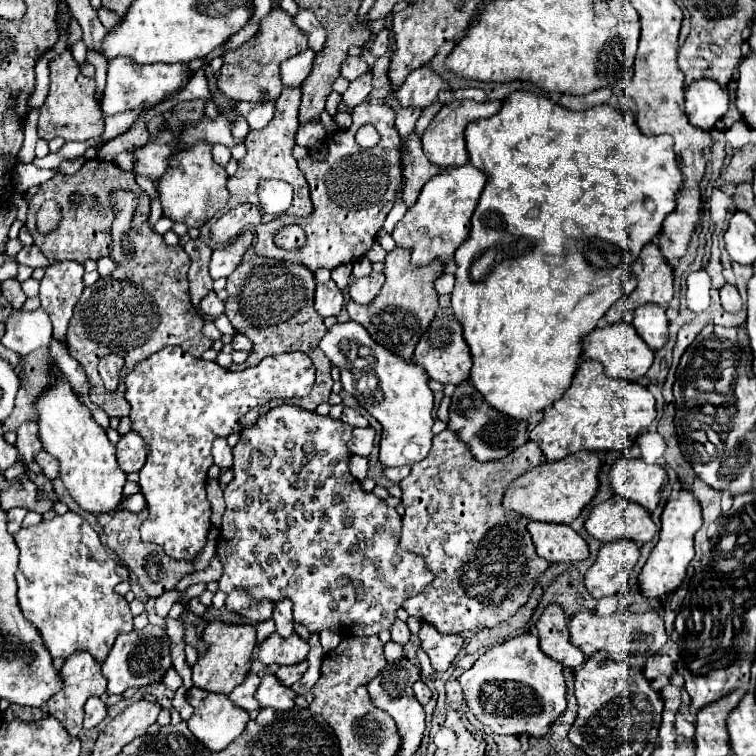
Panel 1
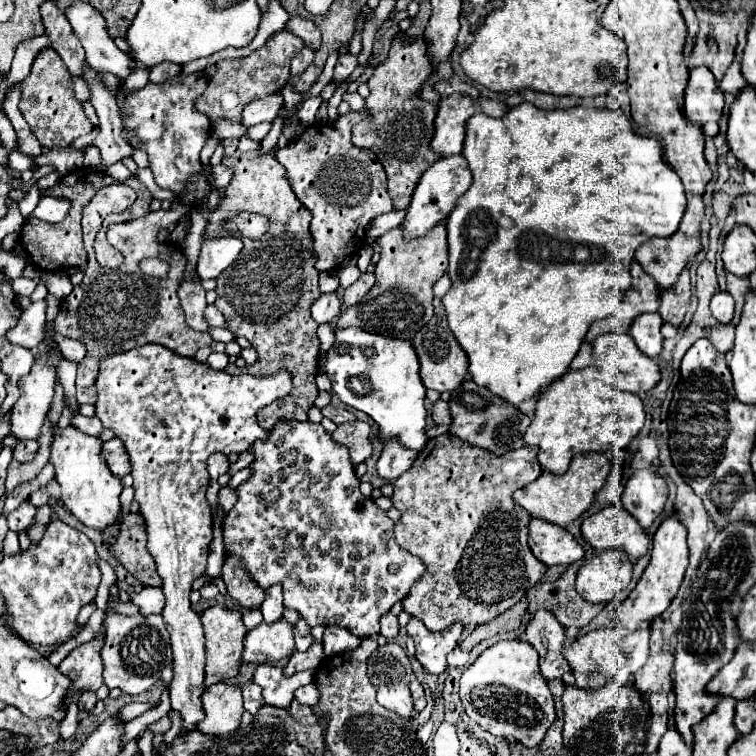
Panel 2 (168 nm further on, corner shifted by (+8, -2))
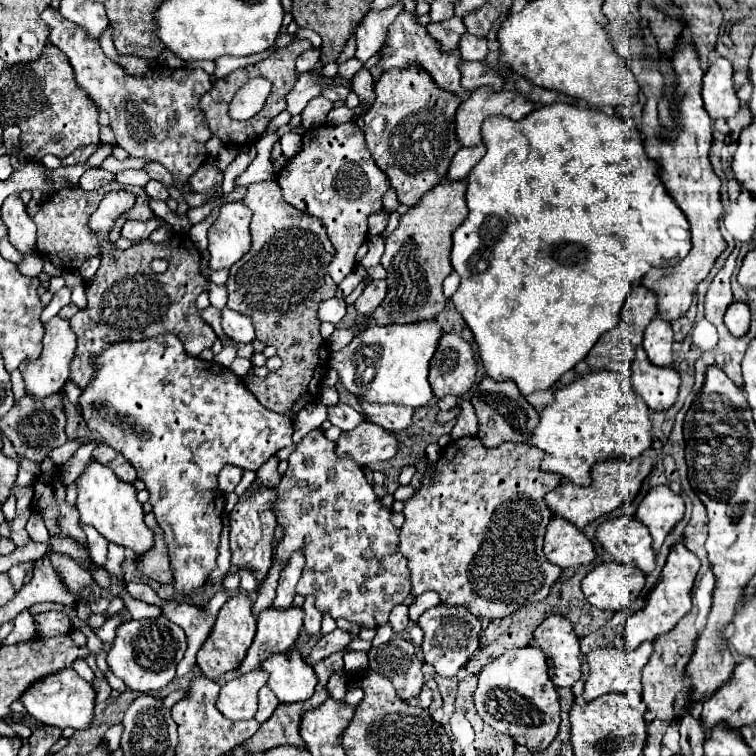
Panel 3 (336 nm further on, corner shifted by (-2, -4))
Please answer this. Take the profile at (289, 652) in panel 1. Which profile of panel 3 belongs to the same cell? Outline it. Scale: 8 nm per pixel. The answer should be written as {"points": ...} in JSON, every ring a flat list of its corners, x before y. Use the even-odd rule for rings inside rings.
{"points":[[266,609,258,615,258,631,246,653,246,659,240,665,240,673,250,673,258,669,270,655,286,653,294,647,300,631,302,631,302,609,276,611]]}

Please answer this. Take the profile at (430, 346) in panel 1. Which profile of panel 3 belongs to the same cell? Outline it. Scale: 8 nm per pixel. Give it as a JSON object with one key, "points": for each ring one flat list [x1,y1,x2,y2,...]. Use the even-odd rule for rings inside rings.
{"points":[[444,333,438,341,438,349,430,361,430,385,436,397,444,397,444,395,456,395,462,397,464,393,470,391,470,387,476,381,476,359,472,353,470,343,466,343,462,337,454,335,454,333]]}

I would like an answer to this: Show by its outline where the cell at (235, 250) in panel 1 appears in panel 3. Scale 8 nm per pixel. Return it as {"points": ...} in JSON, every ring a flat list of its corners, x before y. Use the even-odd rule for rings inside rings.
{"points":[[242,201,226,203,220,209,218,221,208,229,208,251,212,255,210,269,230,269,250,249,250,219,248,207]]}

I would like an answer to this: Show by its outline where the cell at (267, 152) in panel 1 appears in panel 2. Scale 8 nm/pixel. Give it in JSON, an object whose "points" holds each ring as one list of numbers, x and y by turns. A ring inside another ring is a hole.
{"points":[[258,149,252,153,236,151,230,157,224,155,222,163,234,171,234,177,224,189,222,207,209,217,204,239,230,234,231,231,223,228,224,221,243,211,270,219,270,231,266,231,262,239,242,237,242,253,230,269,222,271,218,277,218,299,214,303,226,317,228,329,240,337,246,337,258,351,258,363,246,365,244,369,226,369,226,373,248,373,262,377,282,369,290,371,294,377,294,391,290,391,286,399,278,399,258,411,258,423,270,431,282,419,306,421,308,409,314,405,318,395,316,373,320,341,316,337,318,323,310,317,310,307,318,299,320,289,318,271,314,269,314,241,310,235,312,215,296,199,284,177,286,171,274,155,260,155]]}

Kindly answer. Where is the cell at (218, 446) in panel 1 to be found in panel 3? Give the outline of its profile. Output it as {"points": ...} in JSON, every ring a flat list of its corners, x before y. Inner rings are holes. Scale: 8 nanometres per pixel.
{"points":[[226,465,218,475,218,487,222,493,232,493,234,487,240,483,240,479,242,479,242,469,236,465]]}

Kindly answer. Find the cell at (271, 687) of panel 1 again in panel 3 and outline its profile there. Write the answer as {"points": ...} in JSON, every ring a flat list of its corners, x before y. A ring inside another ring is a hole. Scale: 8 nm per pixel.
{"points":[[298,651,272,655,262,663,262,669,270,675,268,687,280,703,300,703,310,699,318,683,314,669,304,663]]}

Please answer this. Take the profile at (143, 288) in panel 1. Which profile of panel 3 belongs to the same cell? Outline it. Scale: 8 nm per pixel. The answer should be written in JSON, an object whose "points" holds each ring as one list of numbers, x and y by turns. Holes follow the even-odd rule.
{"points":[[174,233,166,243,158,243,158,245,146,241,132,249,124,249,124,251,114,249,112,255,100,253,100,259,102,259,102,265,100,265,98,273,92,277,90,283,86,283,88,305,70,319,70,327,78,337,78,355,76,355,76,361,72,363,70,379,80,389,84,389,88,385,88,381,92,381,94,369,96,369,96,357,104,351,104,347,118,343,118,341,144,341,144,339,152,339,156,335,174,333,182,341,186,353,192,357,198,357,204,349,210,349,214,345,214,341,218,337,212,331,212,327,200,319,198,309,196,309,196,297,206,289,206,279,198,271,200,251,196,249,196,245,190,241,190,237,186,233],[154,257,162,257,168,261,168,269,162,275,156,275,150,269,150,261]]}

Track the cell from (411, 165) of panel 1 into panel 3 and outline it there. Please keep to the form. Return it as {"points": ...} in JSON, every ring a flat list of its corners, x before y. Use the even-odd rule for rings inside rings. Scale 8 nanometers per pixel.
{"points":[[420,65,386,71,376,83,374,93,376,99,364,115,368,149,376,165,388,175,398,201,414,207,424,193,444,179,450,159,460,149,454,135,454,113,462,97,440,89]]}

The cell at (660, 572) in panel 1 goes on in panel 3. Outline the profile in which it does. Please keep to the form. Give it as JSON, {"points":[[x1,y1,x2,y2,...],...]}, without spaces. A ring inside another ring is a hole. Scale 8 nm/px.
{"points":[[678,543,672,545,670,555,666,559,666,565,660,573,660,581,650,591,644,609,632,613,632,617,628,619,626,633,624,633,626,649,636,649,642,641,652,641,658,635,670,631,692,609,690,593,692,593,692,585,694,585,698,569,700,569,700,559,692,551,688,551,686,545,678,545]]}

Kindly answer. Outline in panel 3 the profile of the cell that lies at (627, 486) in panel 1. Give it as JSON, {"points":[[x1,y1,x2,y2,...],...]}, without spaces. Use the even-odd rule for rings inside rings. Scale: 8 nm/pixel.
{"points":[[658,485,646,493,642,503,638,505,636,517,650,529,654,539,656,553,664,543,670,529,682,519,684,515,684,499,682,495,674,493,668,485]]}

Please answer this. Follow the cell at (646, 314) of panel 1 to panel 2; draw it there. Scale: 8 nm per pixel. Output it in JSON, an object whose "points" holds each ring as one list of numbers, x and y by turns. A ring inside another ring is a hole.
{"points":[[642,313,638,315,638,319,632,321,628,333,632,335,638,349,644,355,656,359,662,351,662,341,664,341,660,329,662,329,662,319,658,313]]}

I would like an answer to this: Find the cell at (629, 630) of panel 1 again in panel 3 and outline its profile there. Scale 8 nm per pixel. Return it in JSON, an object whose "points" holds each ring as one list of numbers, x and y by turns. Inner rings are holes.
{"points":[[646,641,634,651,616,649,616,647,596,647,588,653,588,679,584,683,584,699,592,701,606,693,640,693,640,675,644,665,650,661,654,653,654,643]]}

